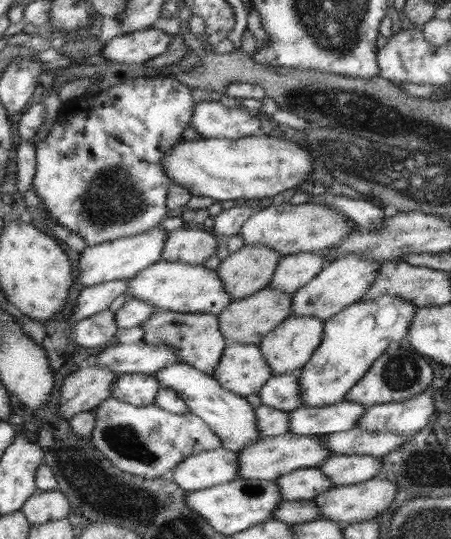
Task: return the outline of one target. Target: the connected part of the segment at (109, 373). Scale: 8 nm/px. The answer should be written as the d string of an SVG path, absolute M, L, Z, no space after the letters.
M87 363L76 372L66 376L59 390L60 408L58 415L70 420L80 411L90 411L106 398L112 396L112 384L116 372L108 367Z

